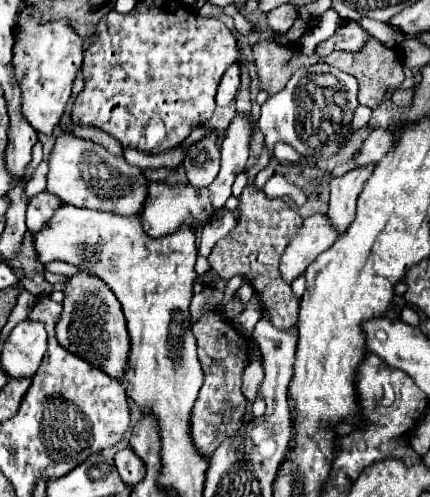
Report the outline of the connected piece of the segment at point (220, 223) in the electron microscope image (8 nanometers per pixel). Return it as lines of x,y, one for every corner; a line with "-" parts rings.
226,208
218,210
218,212
210,218
210,222
202,228
202,240
200,240
198,254
200,254
200,256
208,256
210,250
212,250
212,246
214,246
220,238
224,238
226,234
230,234
236,226
238,226
238,218
234,216
232,210
226,210

